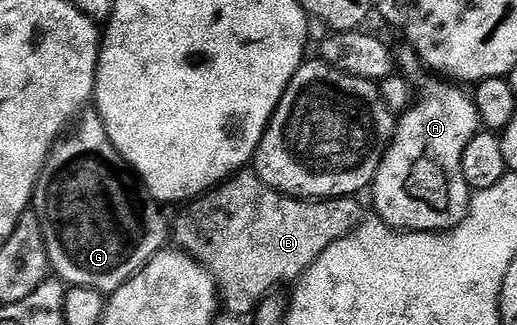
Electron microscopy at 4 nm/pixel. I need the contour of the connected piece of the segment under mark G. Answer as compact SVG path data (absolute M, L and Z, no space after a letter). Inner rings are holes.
M85 109L79 122L80 127L72 135L69 133L52 147L52 153L48 155L36 181L31 209L35 210L42 224L42 236L46 240L46 252L55 277L69 287L81 286L110 296L119 286L129 282L153 256L165 249L170 238L170 226L167 221L164 223L164 214L160 211L163 209L156 199L148 195L143 182L114 148L95 109Z

